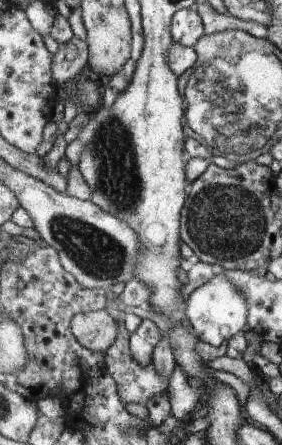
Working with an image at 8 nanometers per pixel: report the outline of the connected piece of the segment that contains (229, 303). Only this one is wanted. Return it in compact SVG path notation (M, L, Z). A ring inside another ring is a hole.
M220 272L207 284L199 287L186 301L187 316L193 329L202 341L219 346L247 331L249 325L249 303L247 297L231 282L226 274Z

